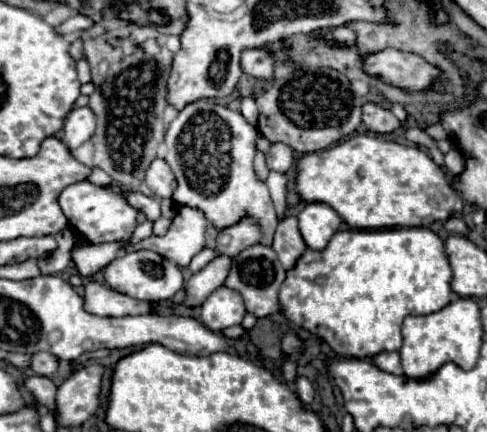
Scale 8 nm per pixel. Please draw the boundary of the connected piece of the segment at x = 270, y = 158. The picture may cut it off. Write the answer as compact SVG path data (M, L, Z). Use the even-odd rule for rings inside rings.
M258 134L256 148L266 156L268 170L272 170L272 172L282 172L284 174L284 172L288 172L294 166L292 148L288 148L282 142L270 142L268 138L264 138L262 134Z

